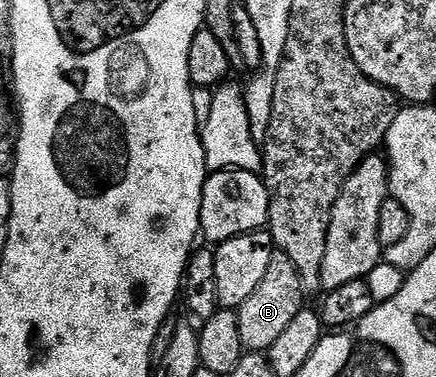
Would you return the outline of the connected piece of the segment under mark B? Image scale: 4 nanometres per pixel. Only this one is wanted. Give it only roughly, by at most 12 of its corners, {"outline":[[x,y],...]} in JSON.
{"outline":[[275,251],[238,308],[243,350],[266,353],[304,307],[300,277]]}

